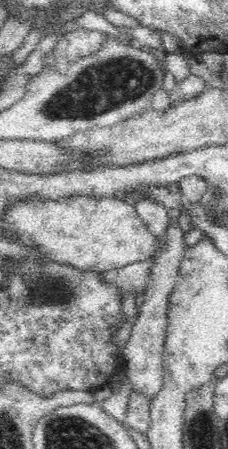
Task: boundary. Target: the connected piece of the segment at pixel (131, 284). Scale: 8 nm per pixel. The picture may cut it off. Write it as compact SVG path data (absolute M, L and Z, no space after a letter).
M154 257L145 259L145 261L137 261L125 267L117 267L117 269L109 269L109 271L100 272L100 280L106 283L112 283L120 289L122 297L127 295L141 295L148 288L149 276Z

